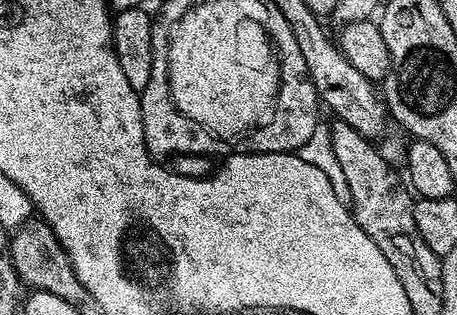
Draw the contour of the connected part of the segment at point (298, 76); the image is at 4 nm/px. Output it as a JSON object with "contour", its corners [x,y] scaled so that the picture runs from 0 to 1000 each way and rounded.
{"contour":[[[613,76],[602,86],[606,124],[613,130],[613,295],[595,340],[591,371],[567,406],[549,416],[549,473],[562,489],[637,489],[654,483],[661,457],[687,432],[687,406],[702,384],[705,327],[691,302],[687,254],[678,254],[678,229],[670,219],[670,187],[652,152],[652,127],[639,92]]]}

